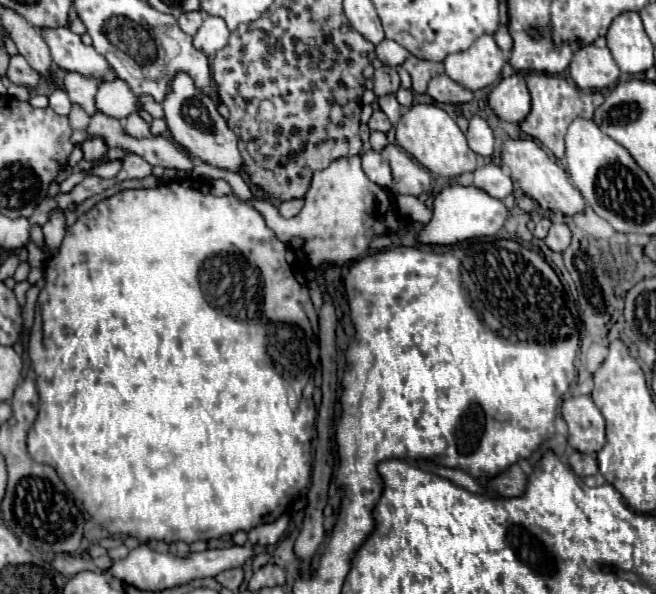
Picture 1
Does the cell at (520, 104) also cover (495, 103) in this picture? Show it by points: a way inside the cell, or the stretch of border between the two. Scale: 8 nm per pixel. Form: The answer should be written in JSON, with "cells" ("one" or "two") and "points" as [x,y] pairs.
{"cells":"one","points":[[502,98]]}

